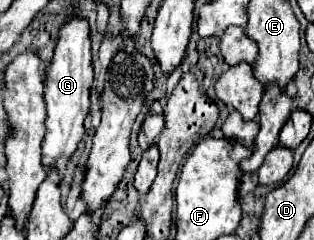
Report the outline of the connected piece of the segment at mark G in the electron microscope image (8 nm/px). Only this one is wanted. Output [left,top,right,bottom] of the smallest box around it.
[42,19,92,169]

